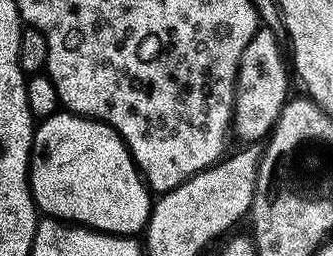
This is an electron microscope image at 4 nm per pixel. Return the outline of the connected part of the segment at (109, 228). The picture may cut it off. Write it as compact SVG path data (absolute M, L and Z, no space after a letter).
M64 109L36 124L33 152L29 155L29 188L33 204L42 216L89 227L93 231L133 237L144 232L149 222L151 192L121 134L98 119L87 119Z

